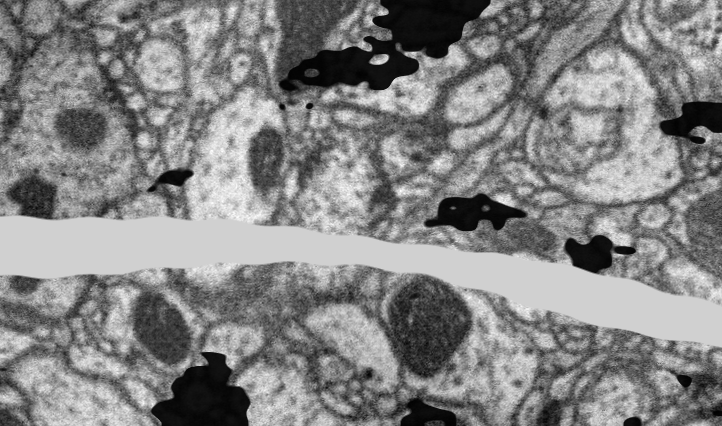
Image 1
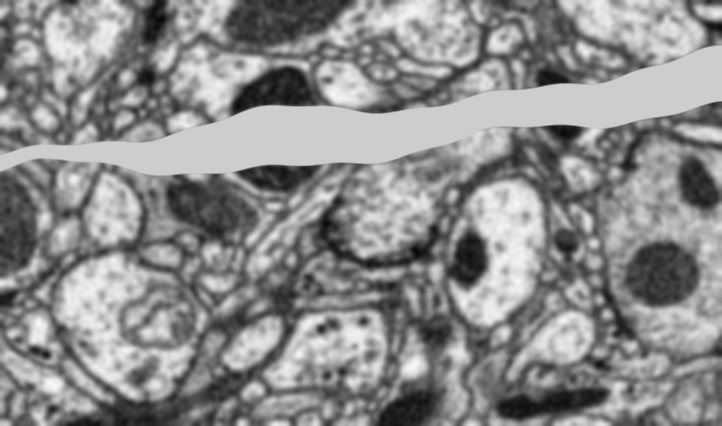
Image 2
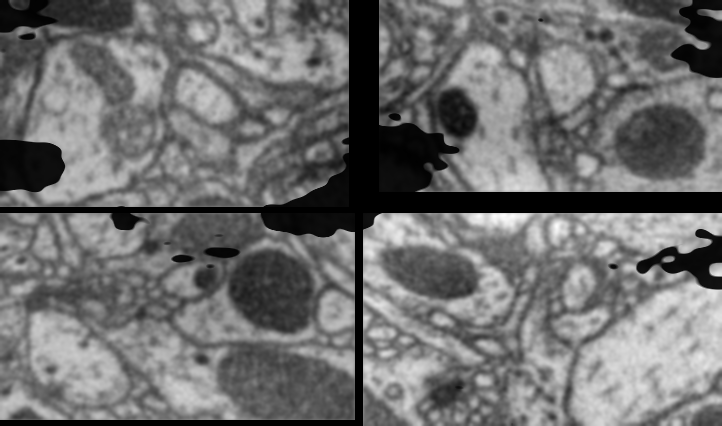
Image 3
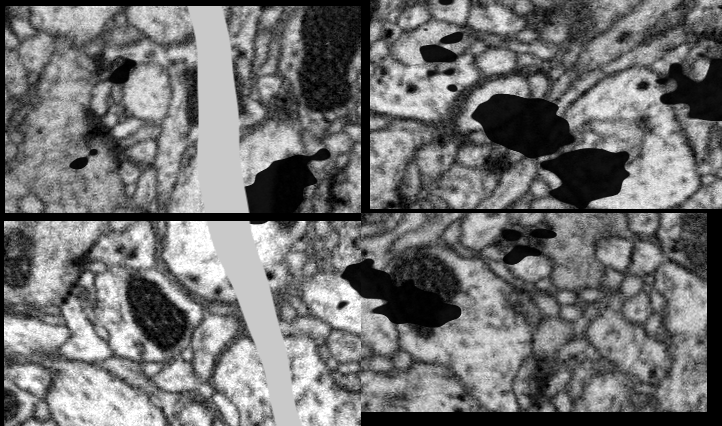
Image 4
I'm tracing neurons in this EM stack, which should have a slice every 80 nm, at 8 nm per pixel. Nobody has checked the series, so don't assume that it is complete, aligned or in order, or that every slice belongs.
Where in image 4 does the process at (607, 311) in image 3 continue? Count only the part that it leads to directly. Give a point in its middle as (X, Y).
(85, 346)

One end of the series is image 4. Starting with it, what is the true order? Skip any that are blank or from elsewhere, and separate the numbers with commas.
4, 1, 2, 3

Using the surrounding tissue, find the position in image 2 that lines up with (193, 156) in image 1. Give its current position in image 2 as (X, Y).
(548, 244)

